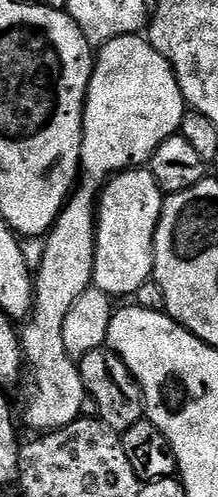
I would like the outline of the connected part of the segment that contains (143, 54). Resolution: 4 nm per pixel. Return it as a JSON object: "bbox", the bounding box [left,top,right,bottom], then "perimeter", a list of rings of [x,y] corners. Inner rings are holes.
{"bbox":[21,34,185,432],"perimeter":[[[126,34],[120,38],[114,38],[108,42],[102,43],[98,47],[97,57],[95,59],[95,70],[91,73],[91,83],[87,89],[87,103],[83,109],[83,147],[81,148],[81,177],[78,179],[77,185],[71,191],[71,197],[67,203],[63,205],[63,211],[57,216],[54,226],[47,232],[45,236],[45,256],[41,260],[38,270],[34,271],[33,281],[35,284],[35,305],[31,307],[31,316],[22,323],[21,326],[21,341],[23,344],[23,361],[25,363],[26,373],[31,373],[31,391],[27,394],[27,407],[24,408],[23,414],[21,410],[21,422],[24,427],[35,430],[31,432],[50,432],[53,430],[64,430],[69,424],[73,424],[84,413],[83,402],[88,401],[87,389],[83,387],[81,380],[81,372],[76,359],[71,357],[71,353],[67,351],[67,337],[63,335],[65,332],[65,320],[69,316],[69,308],[73,308],[73,304],[78,298],[83,295],[86,290],[92,289],[93,283],[93,264],[95,263],[95,215],[97,213],[97,199],[104,186],[108,181],[115,177],[116,174],[121,174],[125,170],[133,170],[143,168],[151,161],[151,154],[156,150],[161,143],[167,138],[172,138],[179,133],[179,125],[185,113],[185,103],[183,93],[177,84],[177,76],[173,72],[173,68],[165,60],[165,56],[161,56],[161,52],[157,52],[151,47],[150,41],[146,37],[139,34]]]}

